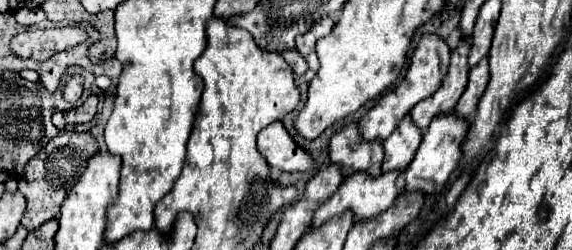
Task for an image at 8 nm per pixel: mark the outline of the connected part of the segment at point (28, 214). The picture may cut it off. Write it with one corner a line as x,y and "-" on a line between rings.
61,131
57,137
53,137
25,167
25,177
19,179
19,191
27,199
27,209
21,219
21,225
29,231
39,229
45,221
55,219
59,215
61,203
77,183
77,179
83,175
87,161
97,153
97,141
91,133
79,133
79,131

